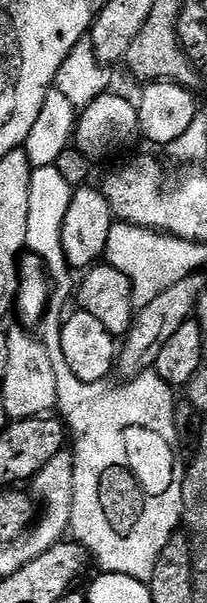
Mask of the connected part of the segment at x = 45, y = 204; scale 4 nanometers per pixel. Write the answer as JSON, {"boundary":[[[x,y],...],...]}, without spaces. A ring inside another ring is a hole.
{"boundary":[[[54,165],[34,170],[26,240],[27,250],[45,263],[54,290],[46,315],[42,318],[40,340],[48,351],[48,359],[52,359],[52,371],[56,374],[56,409],[72,438],[74,498],[69,532],[73,540],[85,546],[87,554],[93,560],[94,557],[98,560],[99,570],[132,575],[132,579],[149,583],[154,574],[156,559],[160,559],[160,551],[164,551],[164,543],[168,543],[171,535],[179,532],[182,520],[182,484],[187,462],[184,457],[182,461],[178,454],[180,442],[174,422],[175,390],[153,371],[123,380],[118,393],[110,393],[109,384],[101,381],[84,383],[76,379],[76,375],[72,375],[72,367],[68,367],[68,359],[64,356],[62,323],[65,298],[69,291],[71,294],[74,282],[72,283],[72,270],[64,255],[62,235],[73,190],[73,186],[65,182],[64,175]]]}

